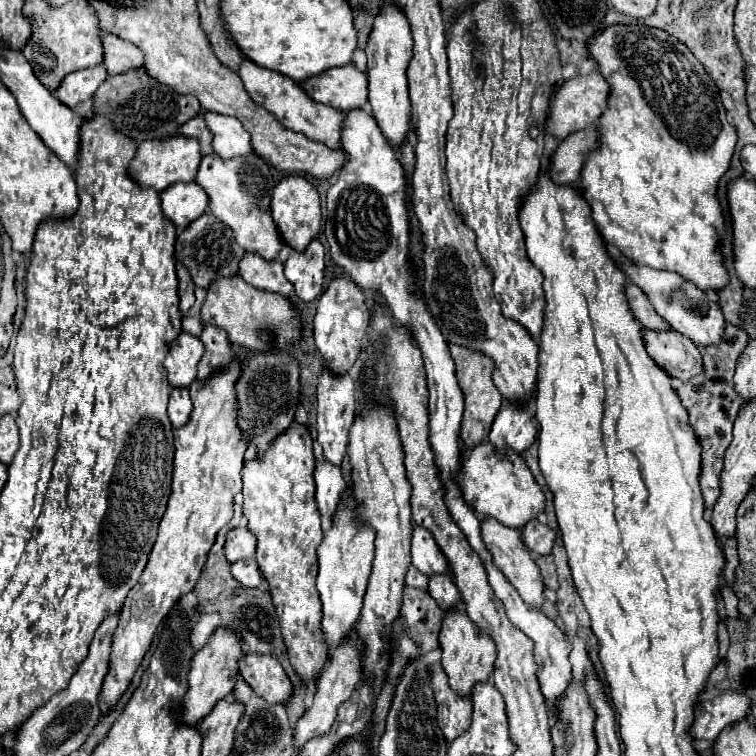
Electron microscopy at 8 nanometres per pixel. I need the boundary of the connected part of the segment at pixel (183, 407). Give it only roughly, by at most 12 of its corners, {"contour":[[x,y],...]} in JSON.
{"contour":[[173,389],[167,415],[181,427],[191,415],[189,389]]}

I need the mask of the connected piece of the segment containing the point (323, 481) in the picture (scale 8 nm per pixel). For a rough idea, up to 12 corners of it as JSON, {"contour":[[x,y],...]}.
{"contour":[[315,461],[315,499],[333,515],[347,491],[341,467]]}

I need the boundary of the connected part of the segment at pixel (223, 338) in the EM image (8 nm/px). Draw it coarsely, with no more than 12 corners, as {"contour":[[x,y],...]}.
{"contour":[[207,325],[197,379],[207,379],[237,355],[223,329]]}

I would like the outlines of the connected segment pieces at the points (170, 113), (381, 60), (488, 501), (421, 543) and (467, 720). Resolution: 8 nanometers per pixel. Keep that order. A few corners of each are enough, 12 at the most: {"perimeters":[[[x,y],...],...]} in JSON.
{"perimeters":[[[143,67],[107,77],[93,111],[137,143],[213,135],[199,101]],[[385,3],[369,35],[373,117],[393,147],[407,141],[411,29]],[[461,451],[457,485],[479,519],[521,529],[545,495],[519,453]],[[425,527],[411,535],[411,563],[425,575],[447,573],[445,555]],[[439,661],[429,665],[437,723],[451,743],[471,725],[471,699],[449,687]]]}

